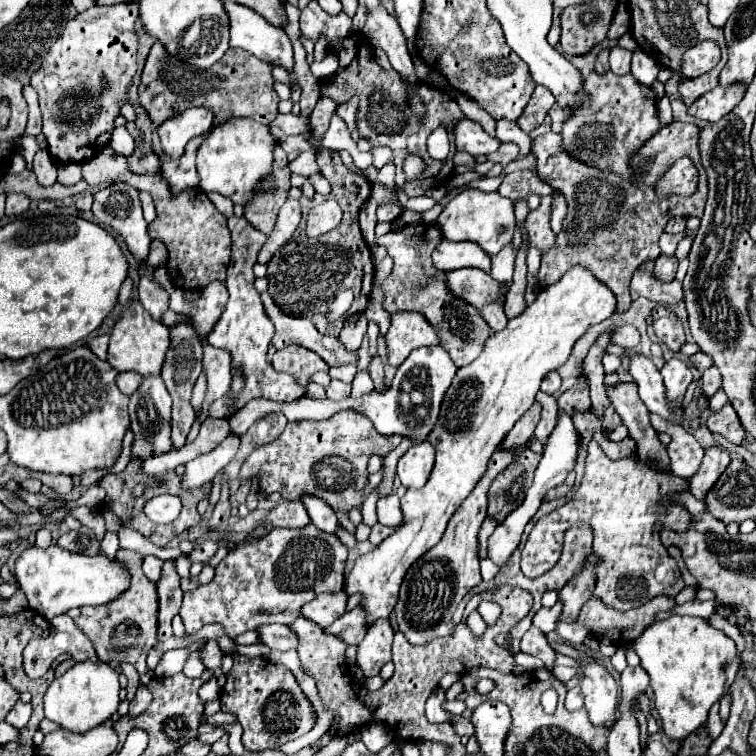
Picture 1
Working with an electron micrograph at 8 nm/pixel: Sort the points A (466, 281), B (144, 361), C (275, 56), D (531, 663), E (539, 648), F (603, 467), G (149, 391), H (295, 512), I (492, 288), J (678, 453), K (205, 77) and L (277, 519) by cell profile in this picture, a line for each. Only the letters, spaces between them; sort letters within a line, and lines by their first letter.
A I
B
C
D
E
F
G
H L
J
K

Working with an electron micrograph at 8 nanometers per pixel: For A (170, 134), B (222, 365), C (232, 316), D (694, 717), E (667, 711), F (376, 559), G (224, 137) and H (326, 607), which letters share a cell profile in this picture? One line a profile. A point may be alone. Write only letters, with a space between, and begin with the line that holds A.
A
B
C
D E
F
G
H

